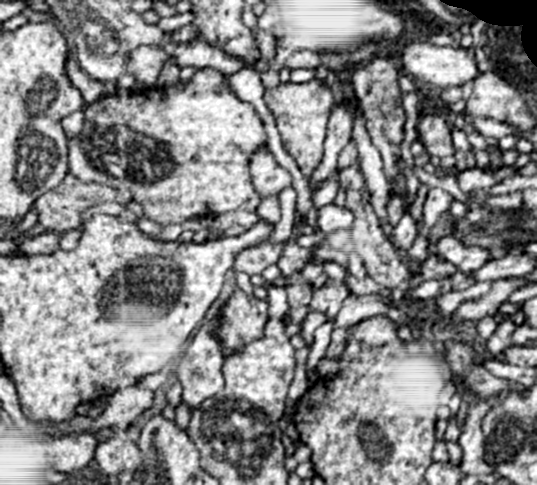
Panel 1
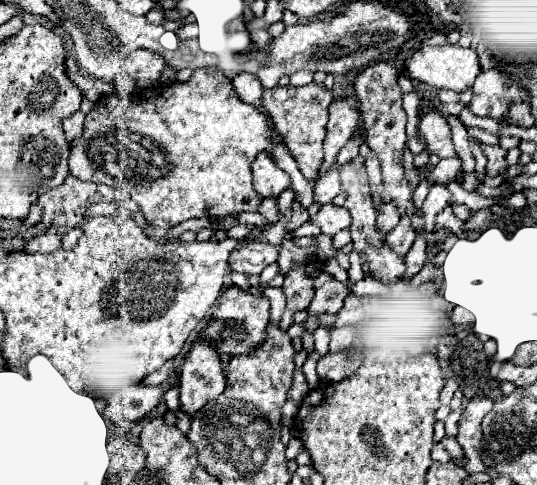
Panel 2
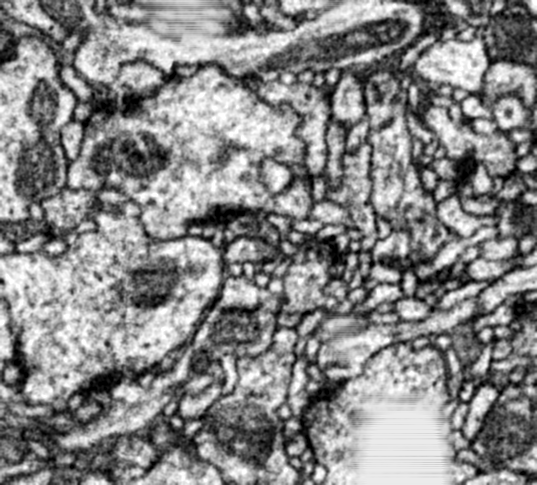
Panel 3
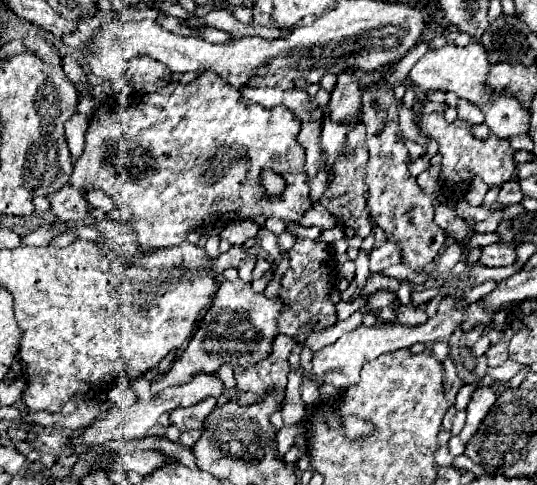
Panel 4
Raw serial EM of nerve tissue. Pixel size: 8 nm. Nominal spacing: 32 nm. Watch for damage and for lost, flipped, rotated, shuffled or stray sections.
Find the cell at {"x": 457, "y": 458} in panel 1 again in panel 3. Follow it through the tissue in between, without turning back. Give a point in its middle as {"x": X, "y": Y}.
{"x": 456, "y": 439}

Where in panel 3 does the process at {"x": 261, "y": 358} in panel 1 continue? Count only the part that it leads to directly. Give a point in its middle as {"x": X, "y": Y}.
{"x": 242, "y": 435}

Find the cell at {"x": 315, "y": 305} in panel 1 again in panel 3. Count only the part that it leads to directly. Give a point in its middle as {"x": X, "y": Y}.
{"x": 337, "y": 288}

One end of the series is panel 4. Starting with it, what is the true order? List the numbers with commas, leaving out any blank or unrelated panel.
4, 3, 2, 1

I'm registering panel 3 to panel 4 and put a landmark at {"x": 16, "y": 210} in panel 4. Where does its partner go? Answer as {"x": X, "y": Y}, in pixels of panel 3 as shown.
{"x": 12, "y": 216}

